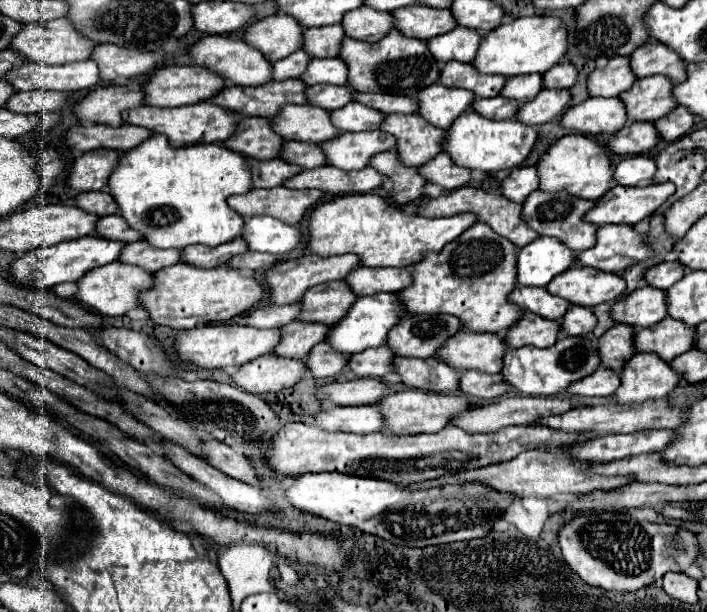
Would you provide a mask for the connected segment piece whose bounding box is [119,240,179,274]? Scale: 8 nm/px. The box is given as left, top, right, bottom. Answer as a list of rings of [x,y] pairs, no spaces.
[[[145,240],[131,242],[127,248],[123,248],[123,256],[119,256],[119,262],[139,266],[147,272],[157,272],[161,268],[173,266],[179,262],[179,250],[159,250],[149,246]]]

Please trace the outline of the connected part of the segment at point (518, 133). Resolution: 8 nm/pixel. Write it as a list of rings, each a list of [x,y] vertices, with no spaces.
[[[467,110],[467,114],[463,112],[463,116],[459,116],[459,120],[447,130],[447,148],[443,148],[443,152],[461,168],[497,172],[517,168],[531,152],[535,140],[537,130],[533,126],[525,126],[517,120],[487,120]]]

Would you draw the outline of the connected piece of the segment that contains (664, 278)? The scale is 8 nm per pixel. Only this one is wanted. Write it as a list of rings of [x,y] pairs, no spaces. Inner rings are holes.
[[[673,260],[673,262],[661,262],[661,264],[651,266],[651,268],[643,274],[643,278],[647,280],[649,286],[659,288],[659,290],[667,290],[667,288],[673,286],[677,280],[681,280],[683,274],[685,274],[683,264],[679,264],[677,260]]]

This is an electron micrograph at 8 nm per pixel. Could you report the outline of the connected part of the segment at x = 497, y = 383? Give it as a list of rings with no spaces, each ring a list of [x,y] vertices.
[[[467,370],[461,374],[459,390],[465,396],[471,396],[477,400],[491,400],[505,394],[509,390],[509,384],[503,380],[501,374],[485,374],[485,372]]]

